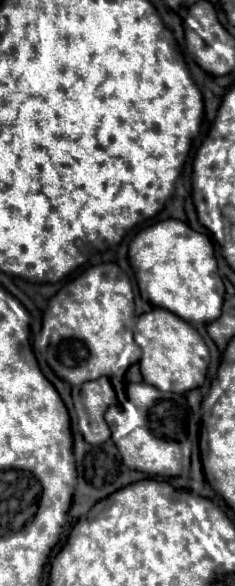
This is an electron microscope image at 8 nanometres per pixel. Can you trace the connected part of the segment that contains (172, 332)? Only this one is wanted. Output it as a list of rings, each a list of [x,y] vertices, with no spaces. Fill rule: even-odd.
[[[154,308],[142,314],[134,328],[134,342],[142,348],[140,372],[146,384],[160,388],[162,392],[188,392],[204,384],[206,370],[210,364],[210,352],[202,336],[188,322],[164,312],[164,308]]]

